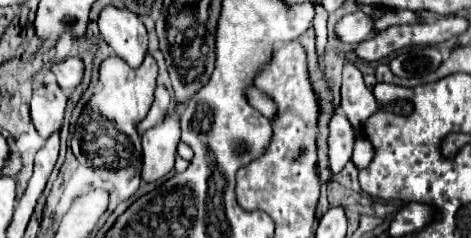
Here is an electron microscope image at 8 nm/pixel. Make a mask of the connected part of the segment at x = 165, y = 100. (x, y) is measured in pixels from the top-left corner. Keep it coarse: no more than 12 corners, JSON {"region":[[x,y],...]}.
{"region":[[163,86],[155,88],[145,120],[137,132],[157,126],[171,110],[171,92]]}

